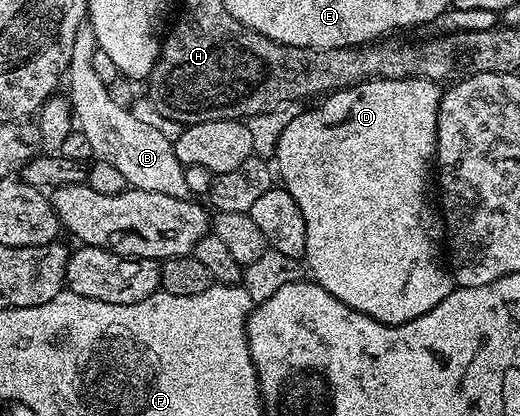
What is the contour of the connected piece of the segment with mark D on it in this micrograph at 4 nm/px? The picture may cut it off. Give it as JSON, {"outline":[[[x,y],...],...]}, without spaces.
{"outline":[[[422,76],[405,80],[364,80],[350,88],[325,95],[317,108],[308,108],[297,116],[293,115],[278,138],[274,168],[278,173],[279,183],[294,198],[294,202],[298,202],[298,210],[302,210],[302,222],[306,222],[306,250],[303,259],[306,261],[307,271],[308,268],[312,271],[311,279],[334,294],[338,302],[383,324],[410,322],[426,314],[426,310],[434,310],[434,306],[438,306],[438,302],[442,302],[442,298],[446,298],[446,294],[450,294],[454,287],[452,273],[446,267],[446,256],[442,251],[442,224],[434,208],[432,213],[432,208],[428,205],[428,176],[430,180],[430,169],[436,154],[436,123],[441,95],[441,85]]]}

